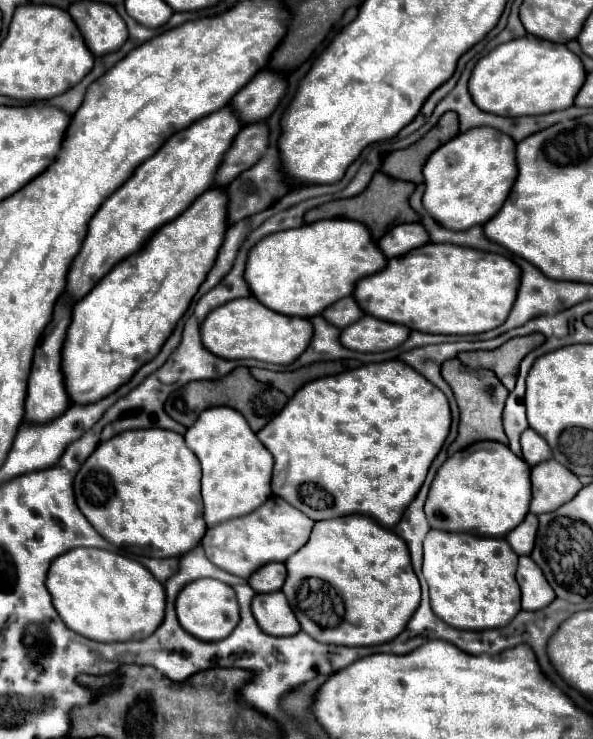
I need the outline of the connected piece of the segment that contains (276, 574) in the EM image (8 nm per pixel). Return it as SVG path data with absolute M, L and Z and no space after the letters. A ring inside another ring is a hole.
M273 562L273 564L265 564L257 572L253 572L253 576L249 576L247 582L259 594L261 592L275 592L275 590L281 590L285 576L287 576L285 564Z

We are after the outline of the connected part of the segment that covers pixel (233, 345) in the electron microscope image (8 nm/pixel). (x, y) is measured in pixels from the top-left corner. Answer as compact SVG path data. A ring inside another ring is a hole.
M237 298L207 314L201 322L201 344L215 356L225 360L253 358L269 364L291 364L309 346L313 326L305 318L291 318L265 308L257 298Z

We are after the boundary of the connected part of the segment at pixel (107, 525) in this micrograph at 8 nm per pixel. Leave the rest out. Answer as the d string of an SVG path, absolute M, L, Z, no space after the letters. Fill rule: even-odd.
M129 430L101 442L79 468L73 490L89 524L107 542L137 556L179 558L197 548L207 530L199 460L173 430Z

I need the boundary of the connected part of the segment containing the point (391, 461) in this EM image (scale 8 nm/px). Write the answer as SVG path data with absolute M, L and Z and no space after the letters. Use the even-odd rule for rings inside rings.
M401 360L311 380L257 438L275 458L271 490L311 520L359 510L393 528L421 488L451 426L445 394Z

